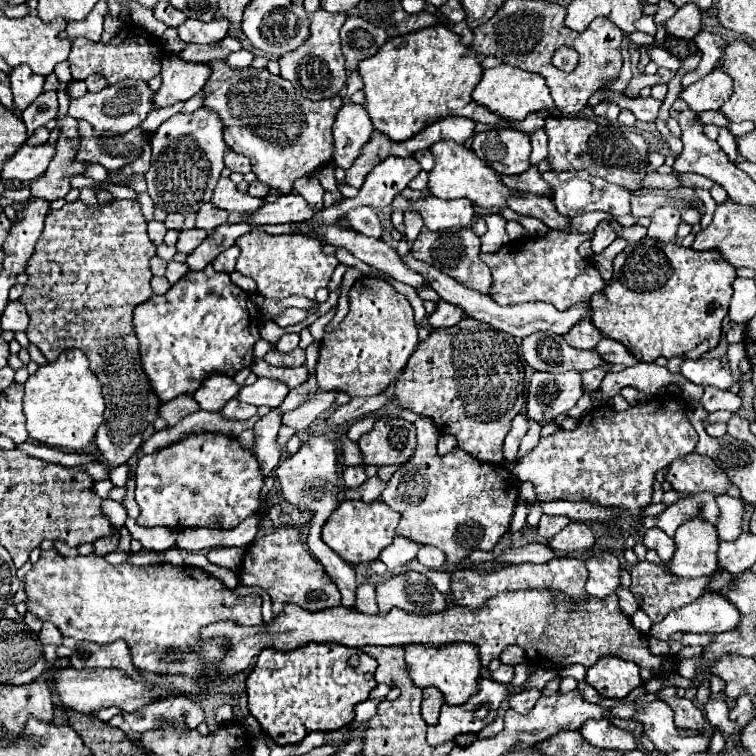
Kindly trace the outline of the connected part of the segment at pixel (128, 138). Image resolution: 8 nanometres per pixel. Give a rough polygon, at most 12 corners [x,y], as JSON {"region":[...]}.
{"region":[[79,120],[79,162],[117,170],[141,154],[141,128],[97,132]]}

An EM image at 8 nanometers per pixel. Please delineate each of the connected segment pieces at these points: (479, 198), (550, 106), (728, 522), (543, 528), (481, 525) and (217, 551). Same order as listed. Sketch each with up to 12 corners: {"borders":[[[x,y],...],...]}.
{"borders":[[[433,144],[429,194],[501,208],[511,190],[473,150]],[[485,70],[473,98],[509,120],[555,112],[543,76]],[[717,496],[721,541],[741,534],[743,504],[729,496]],[[543,514],[537,532],[547,542],[569,524],[567,516]],[[433,420],[381,500],[397,534],[449,564],[493,550],[519,480],[461,448]],[[213,548],[209,562],[239,572],[243,548]]]}

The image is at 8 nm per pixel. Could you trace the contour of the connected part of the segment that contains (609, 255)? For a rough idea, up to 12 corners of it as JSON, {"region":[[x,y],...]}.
{"region":[[617,237],[603,252],[593,264],[603,280],[613,276],[613,260],[625,249],[627,240]]}

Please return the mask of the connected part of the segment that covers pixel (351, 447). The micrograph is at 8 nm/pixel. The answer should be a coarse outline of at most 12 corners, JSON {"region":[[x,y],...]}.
{"region":[[339,436],[341,454],[345,466],[363,464],[359,446],[347,438]]}

